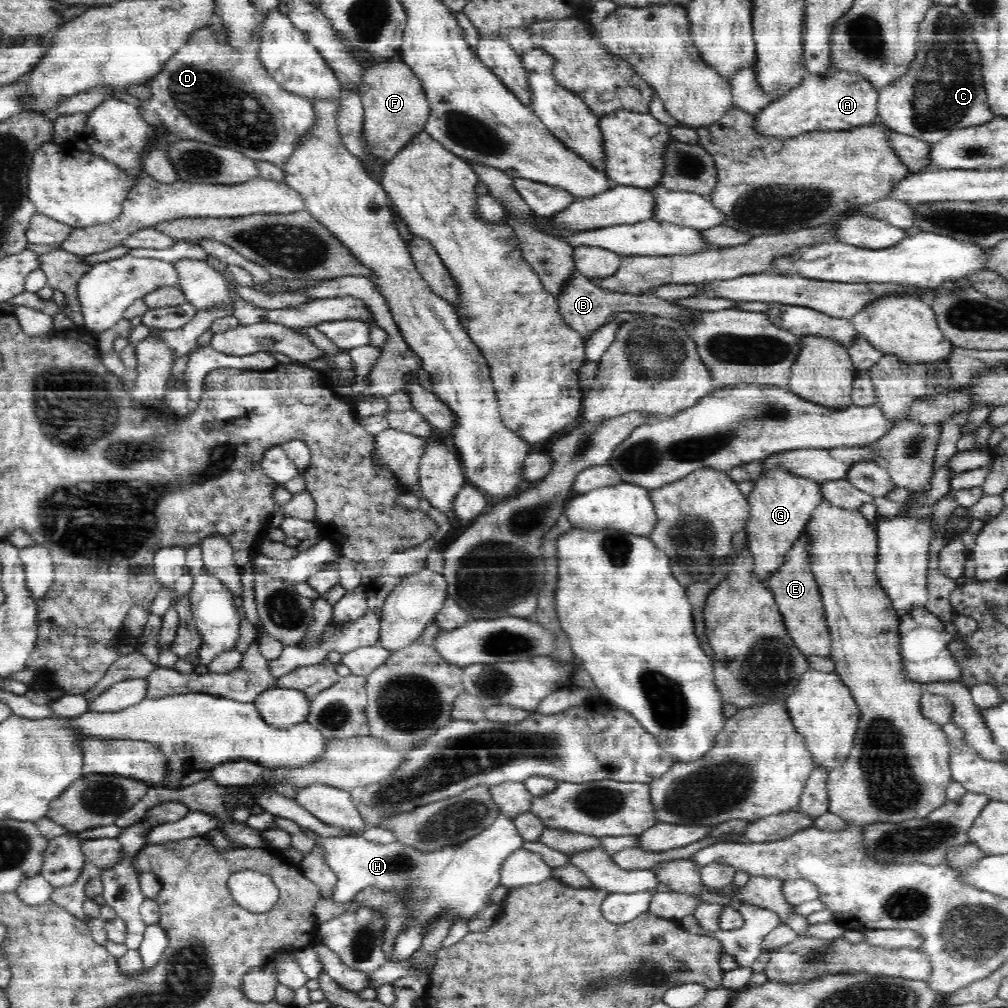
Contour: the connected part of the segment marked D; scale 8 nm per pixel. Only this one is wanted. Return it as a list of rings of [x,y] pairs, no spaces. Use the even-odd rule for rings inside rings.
[[[210,26],[196,29],[166,62],[164,70],[151,79],[148,86],[150,96],[142,102],[141,117],[151,126],[163,124],[170,132],[169,140],[172,143],[188,140],[207,142],[212,146],[235,150],[255,161],[282,165],[292,154],[297,140],[315,121],[313,106],[309,98],[284,90],[264,68],[259,55],[261,26],[252,30],[247,38],[243,45],[232,47]]]

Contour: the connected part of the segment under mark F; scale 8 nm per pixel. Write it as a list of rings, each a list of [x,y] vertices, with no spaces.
[[[400,59],[383,60],[368,67],[362,76],[360,96],[363,104],[364,124],[361,127],[363,150],[369,162],[384,168],[410,139],[425,130],[431,113],[421,80]]]

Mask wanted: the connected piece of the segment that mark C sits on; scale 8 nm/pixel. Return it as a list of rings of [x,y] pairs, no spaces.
[[[934,3],[928,8],[917,28],[915,59],[904,75],[900,75],[878,92],[878,122],[886,123],[892,132],[912,135],[932,144],[940,142],[955,130],[988,122],[993,114],[983,86],[983,56],[980,54],[976,38],[972,35],[974,29],[970,18],[967,18],[954,3]]]

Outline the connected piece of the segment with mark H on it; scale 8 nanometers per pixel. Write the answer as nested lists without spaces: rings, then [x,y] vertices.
[[[499,815],[490,827],[480,831],[480,834],[466,839],[465,842],[457,843],[456,846],[442,846],[437,847],[436,850],[428,851],[396,841],[390,844],[372,843],[364,839],[362,835],[323,837],[313,830],[309,830],[309,832],[315,834],[315,837],[312,837],[312,842],[321,848],[326,864],[338,877],[338,886],[332,890],[332,895],[329,896],[334,902],[348,902],[362,890],[378,889],[382,893],[399,896],[399,900],[405,904],[405,910],[407,910],[409,917],[405,922],[405,927],[397,935],[391,951],[385,956],[386,962],[390,963],[399,963],[409,959],[421,947],[422,940],[424,940],[424,930],[436,918],[449,914],[449,920],[452,923],[458,918],[469,923],[470,920],[476,919],[486,906],[493,904],[494,901],[490,894],[501,884],[502,862],[523,844],[523,837],[515,826],[515,820],[506,815]]]

